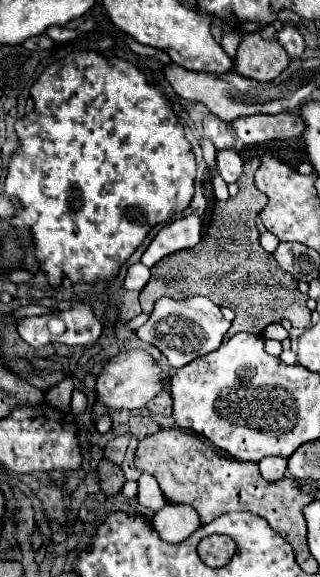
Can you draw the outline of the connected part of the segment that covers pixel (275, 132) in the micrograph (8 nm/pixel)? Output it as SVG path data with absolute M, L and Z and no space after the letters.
M292 112L280 114L258 114L258 116L240 116L232 122L234 134L244 144L260 144L270 140L288 140L302 134L302 120Z

